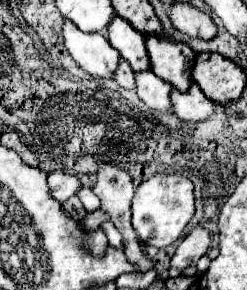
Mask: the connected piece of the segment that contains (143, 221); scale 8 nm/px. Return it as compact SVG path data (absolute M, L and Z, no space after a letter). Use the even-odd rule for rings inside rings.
M157 174L143 182L133 196L133 228L145 244L155 248L165 248L181 238L193 212L193 184L181 174Z

